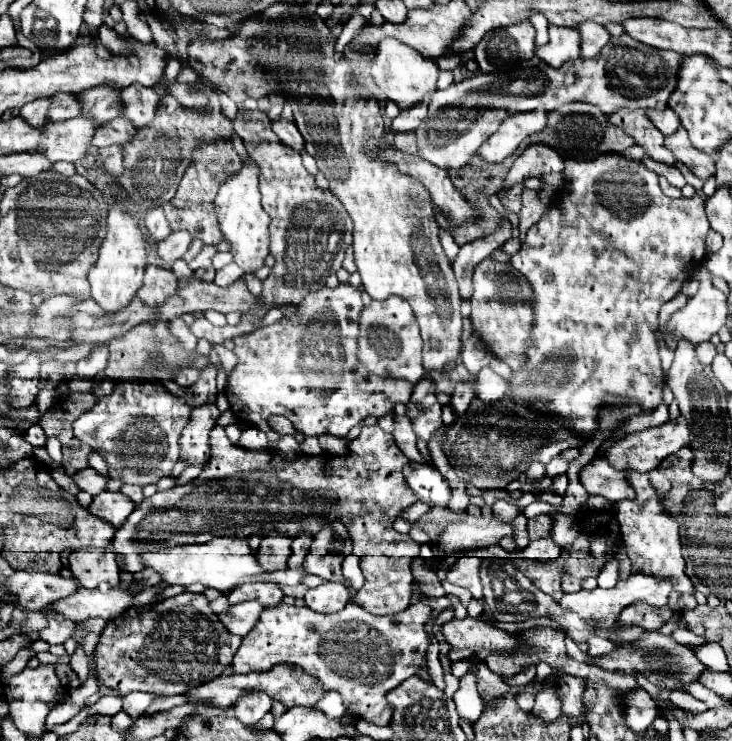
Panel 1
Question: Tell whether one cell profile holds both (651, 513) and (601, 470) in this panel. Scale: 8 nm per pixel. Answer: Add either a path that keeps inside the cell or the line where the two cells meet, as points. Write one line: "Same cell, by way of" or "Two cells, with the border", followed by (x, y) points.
Two cells, with the border (614, 504), (618, 503), (619, 501), (624, 501), (625, 499), (631, 500), (636, 497), (636, 490), (633, 489), (633, 486), (629, 481), (628, 472)

